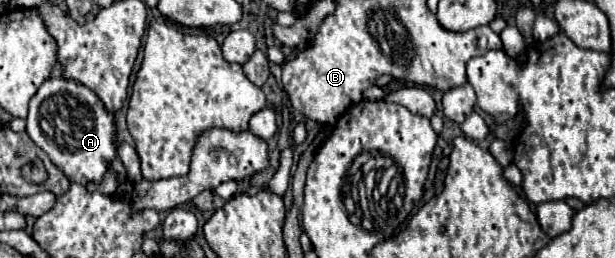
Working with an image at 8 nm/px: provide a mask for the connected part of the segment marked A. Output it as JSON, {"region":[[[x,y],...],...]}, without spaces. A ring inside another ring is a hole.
{"region":[[[55,77],[47,79],[29,103],[29,137],[49,155],[53,165],[73,183],[101,183],[117,155],[115,115],[105,111],[103,101],[83,83]]]}

